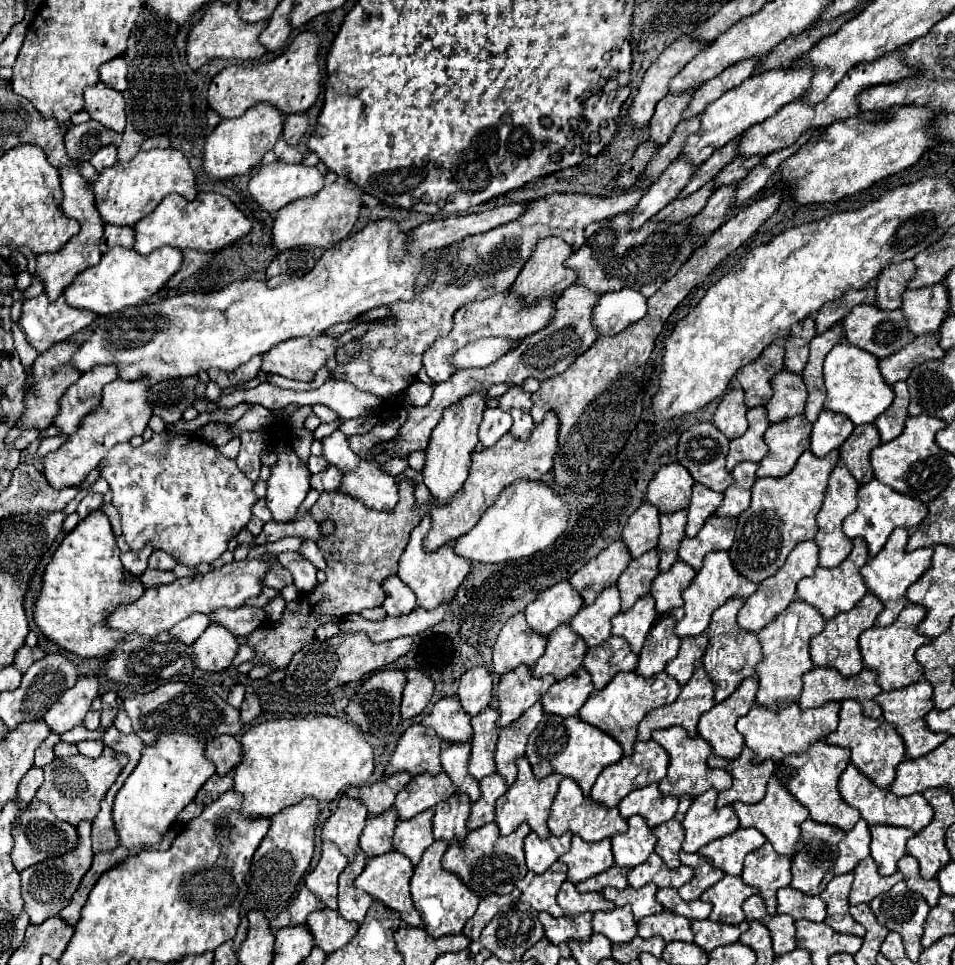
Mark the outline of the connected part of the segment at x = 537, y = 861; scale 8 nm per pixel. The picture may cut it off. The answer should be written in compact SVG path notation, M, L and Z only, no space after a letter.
M530 832L526 836L526 864L528 864L528 870L532 870L534 874L542 874L546 872L568 848L570 848L570 840L572 840L572 834L564 834L564 836L548 836L546 840L538 838L538 834Z

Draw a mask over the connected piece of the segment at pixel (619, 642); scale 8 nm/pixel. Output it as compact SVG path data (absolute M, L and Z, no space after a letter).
M610 636L604 644L588 648L584 668L590 672L596 690L602 690L618 672L632 672L638 666L638 654L634 654L624 638Z

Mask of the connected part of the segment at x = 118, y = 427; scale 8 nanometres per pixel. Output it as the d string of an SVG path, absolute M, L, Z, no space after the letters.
M118 378L106 384L102 390L100 406L80 422L78 430L72 436L68 436L68 440L60 446L60 450L44 456L42 466L50 486L56 490L66 486L80 486L86 480L86 476L94 468L98 468L100 460L106 456L106 452L112 446L120 442L128 442L134 436L140 436L146 430L148 420L152 418L152 408L146 400L146 394L148 394L148 386L142 380L124 382Z

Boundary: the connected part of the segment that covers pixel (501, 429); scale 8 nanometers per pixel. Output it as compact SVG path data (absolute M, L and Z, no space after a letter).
M486 408L478 438L488 448L494 446L498 438L502 438L506 432L510 432L510 428L512 428L512 416L508 412L502 412L500 408Z

